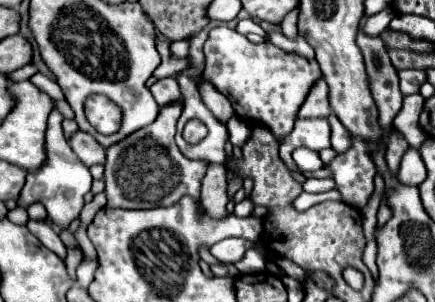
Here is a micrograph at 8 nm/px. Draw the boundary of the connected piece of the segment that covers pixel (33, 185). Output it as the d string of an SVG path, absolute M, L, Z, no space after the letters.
M54 109L48 117L48 129L46 129L46 161L38 167L38 169L30 169L28 171L28 179L26 185L20 193L20 207L28 207L34 201L44 203L48 217L62 225L62 229L66 229L82 211L84 205L84 195L90 191L92 185L92 175L88 171L88 167L84 167L84 163L80 163L80 159L76 159L74 151L70 149L70 145L64 139L62 133L62 115Z

